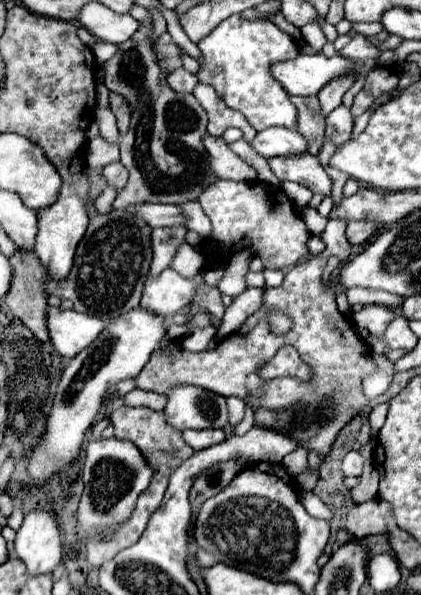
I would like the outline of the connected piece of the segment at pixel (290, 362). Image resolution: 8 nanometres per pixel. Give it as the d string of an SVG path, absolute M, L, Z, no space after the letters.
M285 345L281 347L275 357L259 369L259 377L263 381L271 381L275 377L295 377L299 381L311 381L311 367L305 365L299 357L299 353L291 347Z

